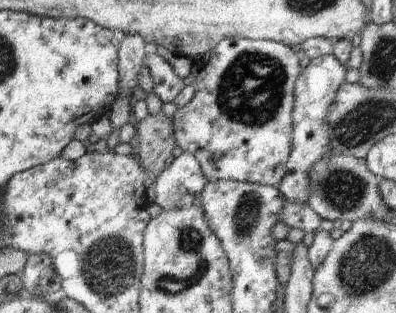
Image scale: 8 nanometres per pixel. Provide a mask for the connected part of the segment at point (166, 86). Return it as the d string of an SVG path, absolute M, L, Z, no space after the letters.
M157 52L146 54L143 65L151 72L154 81L153 93L158 95L163 103L173 101L184 87L183 79L176 75L172 66Z

